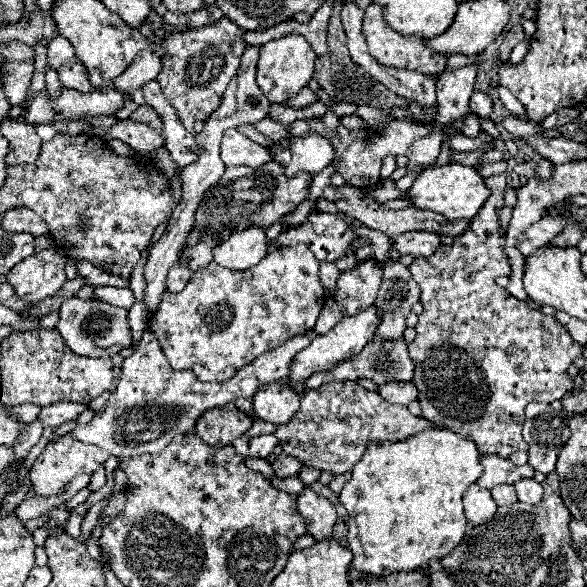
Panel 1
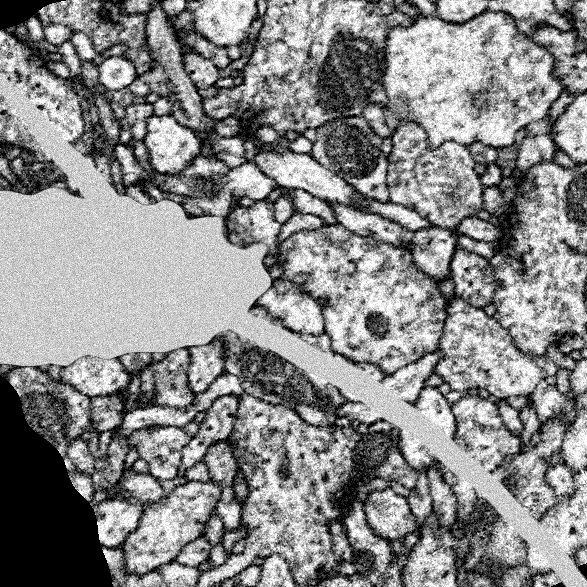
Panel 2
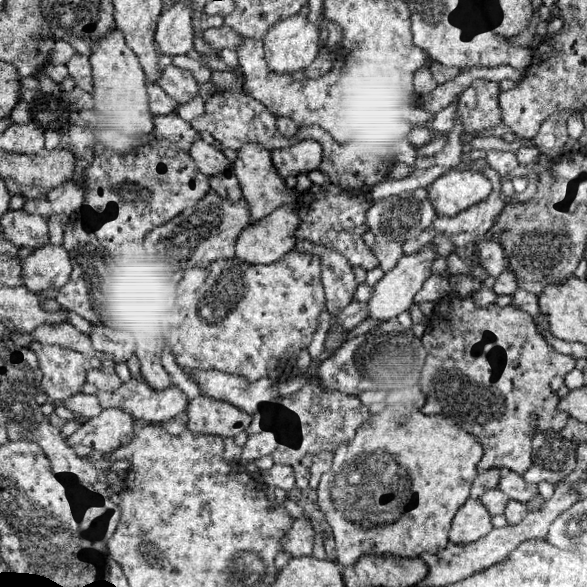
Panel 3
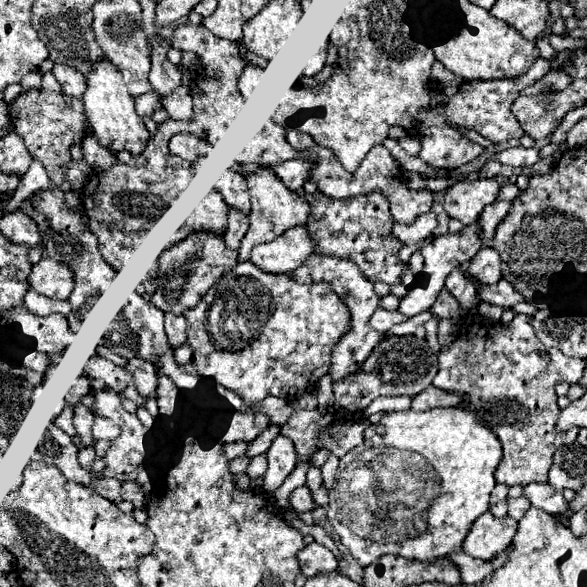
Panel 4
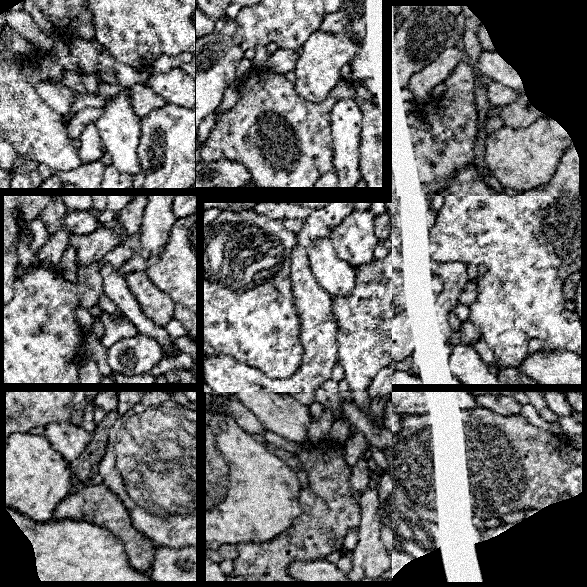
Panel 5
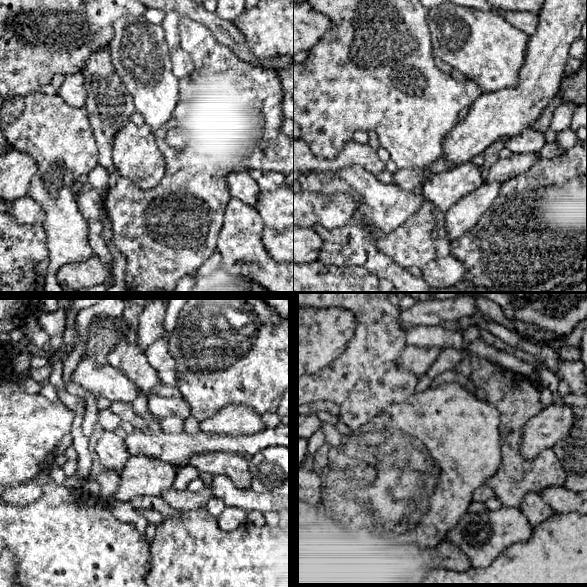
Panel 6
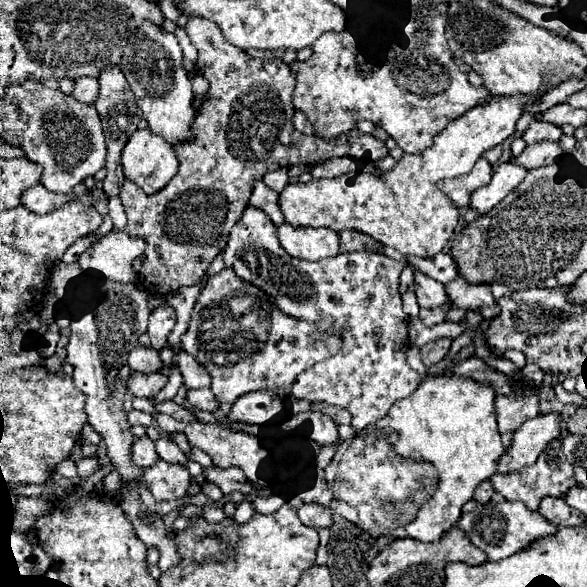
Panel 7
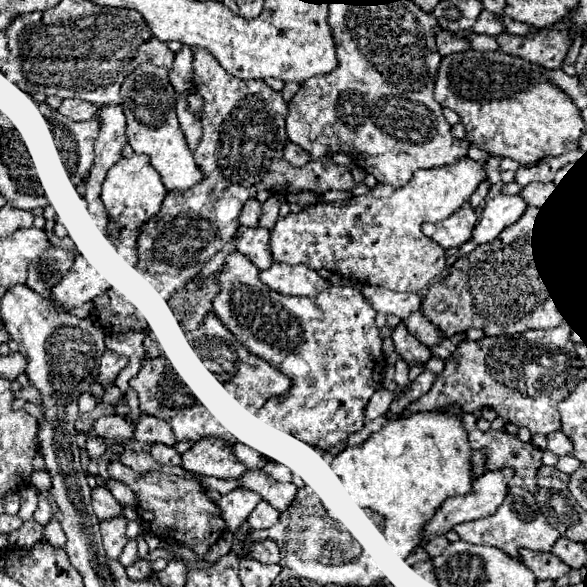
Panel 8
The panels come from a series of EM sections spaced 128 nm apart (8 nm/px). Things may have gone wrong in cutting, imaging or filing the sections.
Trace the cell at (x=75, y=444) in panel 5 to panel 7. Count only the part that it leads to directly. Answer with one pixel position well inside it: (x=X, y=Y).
(x=316, y=582)

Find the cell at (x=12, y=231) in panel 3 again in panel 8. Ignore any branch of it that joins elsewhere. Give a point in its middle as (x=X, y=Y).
(x=7, y=219)

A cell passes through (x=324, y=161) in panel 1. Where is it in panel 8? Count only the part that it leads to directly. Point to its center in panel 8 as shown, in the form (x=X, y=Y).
(x=250, y=216)

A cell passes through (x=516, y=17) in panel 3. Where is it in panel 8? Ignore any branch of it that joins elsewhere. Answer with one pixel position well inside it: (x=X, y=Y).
(x=548, y=47)

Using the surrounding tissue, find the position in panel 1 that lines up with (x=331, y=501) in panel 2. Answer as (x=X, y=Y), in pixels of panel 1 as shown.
(x=75, y=230)

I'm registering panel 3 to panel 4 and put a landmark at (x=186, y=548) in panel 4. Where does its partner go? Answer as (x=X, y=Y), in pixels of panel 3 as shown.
(x=165, y=534)

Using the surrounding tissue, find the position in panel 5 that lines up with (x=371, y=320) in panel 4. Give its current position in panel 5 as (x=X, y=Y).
(x=303, y=371)

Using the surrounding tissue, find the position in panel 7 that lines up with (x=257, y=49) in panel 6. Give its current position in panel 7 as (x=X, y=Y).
(x=266, y=43)

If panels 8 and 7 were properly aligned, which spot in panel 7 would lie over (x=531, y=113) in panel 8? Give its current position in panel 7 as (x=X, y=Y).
(x=545, y=63)

